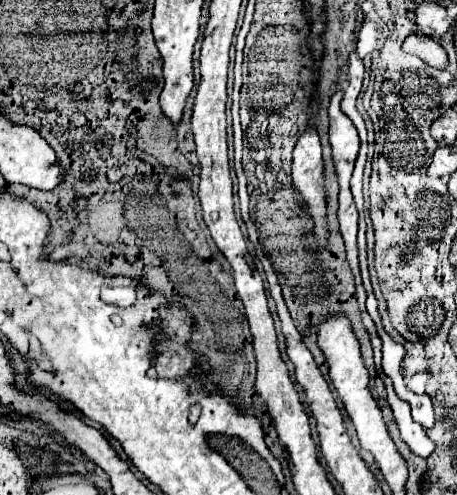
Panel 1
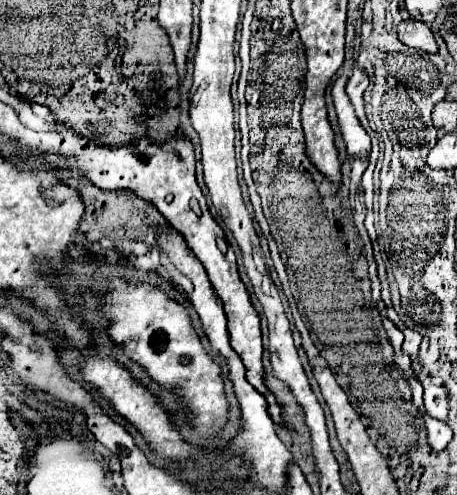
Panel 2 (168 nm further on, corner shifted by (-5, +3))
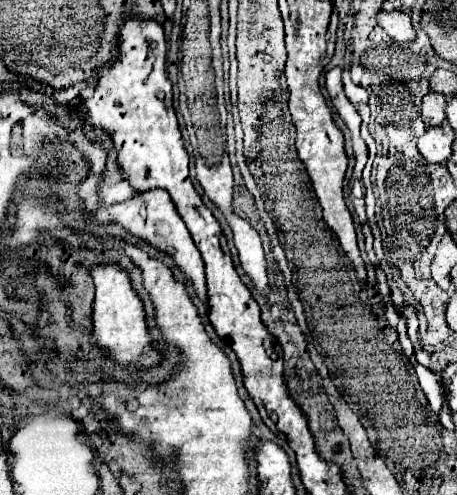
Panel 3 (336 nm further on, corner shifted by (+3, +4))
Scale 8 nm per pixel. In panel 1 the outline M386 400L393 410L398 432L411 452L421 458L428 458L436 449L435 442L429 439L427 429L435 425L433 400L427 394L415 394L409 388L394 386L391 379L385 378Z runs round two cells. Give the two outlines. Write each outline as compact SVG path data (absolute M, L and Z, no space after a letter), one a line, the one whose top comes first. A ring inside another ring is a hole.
M385 378L385 385L388 395L386 400L393 410L401 439L407 443L413 454L424 459L428 458L436 449L435 442L429 439L427 429L413 420L410 405L397 395L392 380Z
M394 386L397 395L403 401L407 401L411 407L412 418L423 428L431 429L435 425L436 415L434 414L433 400L427 394L415 394L409 388Z

